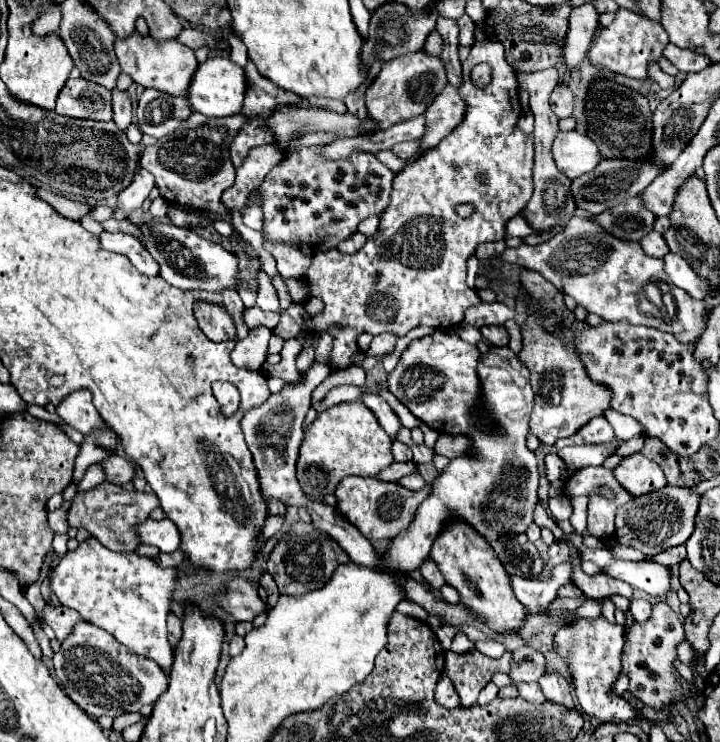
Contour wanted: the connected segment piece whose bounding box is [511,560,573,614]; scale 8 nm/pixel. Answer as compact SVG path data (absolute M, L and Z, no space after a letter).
M571 560L555 566L553 576L547 580L525 580L519 576L511 576L515 596L529 610L529 614L545 614L549 604L555 600L557 590L569 582L573 582Z

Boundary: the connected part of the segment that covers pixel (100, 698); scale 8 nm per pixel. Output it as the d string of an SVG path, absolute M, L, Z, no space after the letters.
M81 622L75 632L63 640L61 650L53 658L55 674L63 690L91 718L117 718L127 712L139 712L145 704L155 704L167 690L167 674L153 660L139 656L117 642L109 632Z

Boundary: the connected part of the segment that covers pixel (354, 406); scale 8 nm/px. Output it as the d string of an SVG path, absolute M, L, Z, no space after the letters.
M359 400L343 402L323 410L311 424L301 442L299 458L297 458L297 480L303 492L309 498L333 494L337 484L345 476L377 476L387 464L393 462L391 456L393 440L389 434L377 424L377 418L365 404Z

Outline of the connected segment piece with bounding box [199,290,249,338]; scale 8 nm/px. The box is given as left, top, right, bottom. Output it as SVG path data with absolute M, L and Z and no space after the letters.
M201 290L201 292L199 292L199 298L211 298L211 302L225 306L225 308L231 312L231 316L235 318L235 324L237 324L237 336L239 336L239 338L245 338L245 336L247 336L249 328L247 328L247 324L245 324L245 320L243 320L245 306L243 306L243 302L241 302L241 298L239 298L237 292L233 292L233 290L223 290L223 292L203 292L203 290Z

